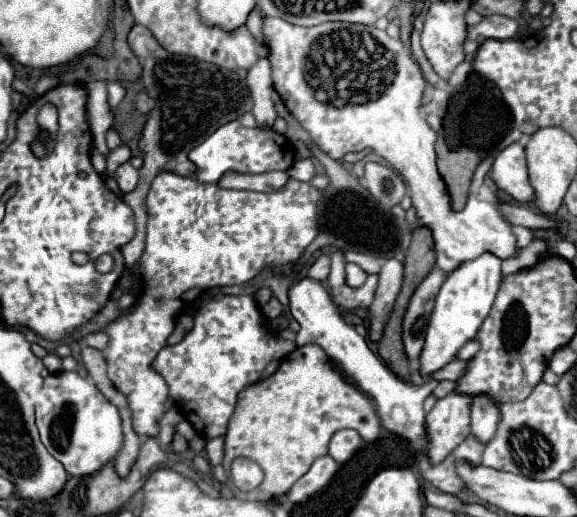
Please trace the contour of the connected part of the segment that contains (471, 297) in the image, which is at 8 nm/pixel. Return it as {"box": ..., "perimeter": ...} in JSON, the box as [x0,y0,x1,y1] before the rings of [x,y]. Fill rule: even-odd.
{"box":[418,254,502,378],"perimeter":[[[482,254],[476,260],[464,262],[460,268],[450,272],[446,276],[446,282],[442,284],[438,296],[436,296],[436,306],[426,330],[426,342],[420,352],[420,368],[418,372],[424,378],[430,378],[434,372],[444,368],[448,362],[456,360],[458,350],[476,338],[478,328],[482,326],[484,318],[488,316],[492,302],[496,298],[502,274],[500,274],[500,264],[502,260],[496,258],[494,254]]]}

